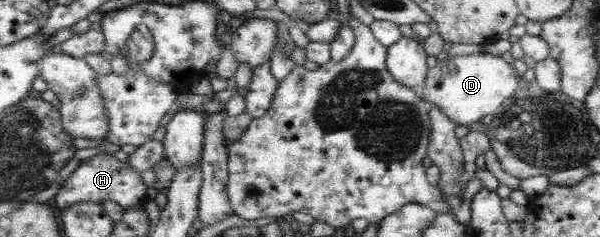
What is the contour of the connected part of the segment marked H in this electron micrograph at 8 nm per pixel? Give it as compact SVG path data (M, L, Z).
M100 153L80 161L79 166L69 175L54 196L54 203L61 210L70 209L78 203L98 203L114 201L124 210L142 207L148 202L148 185L142 181L140 172L129 162L122 163L112 154Z

